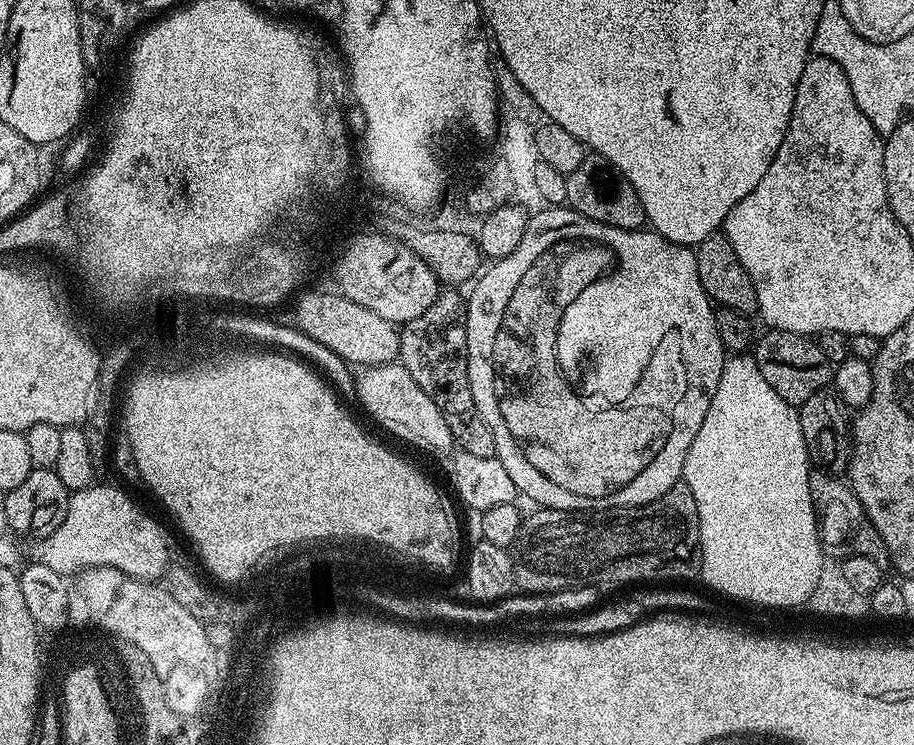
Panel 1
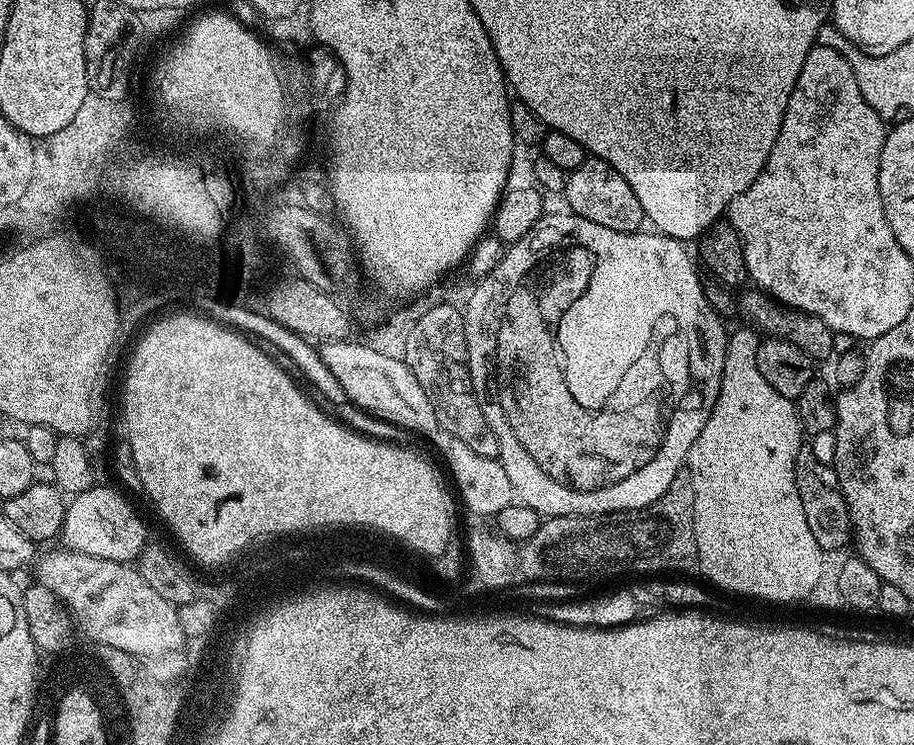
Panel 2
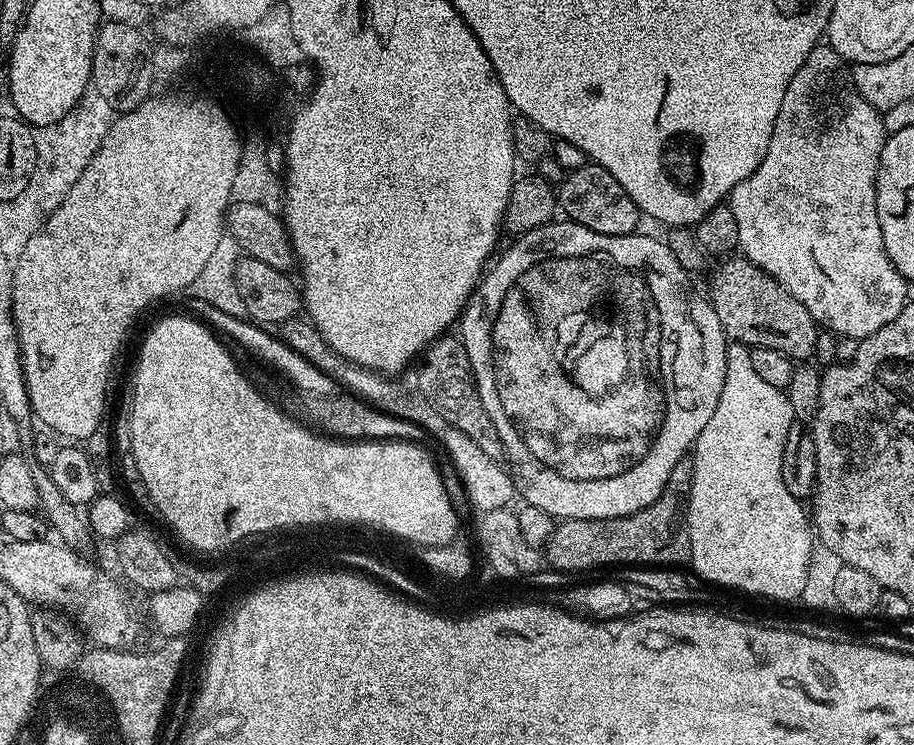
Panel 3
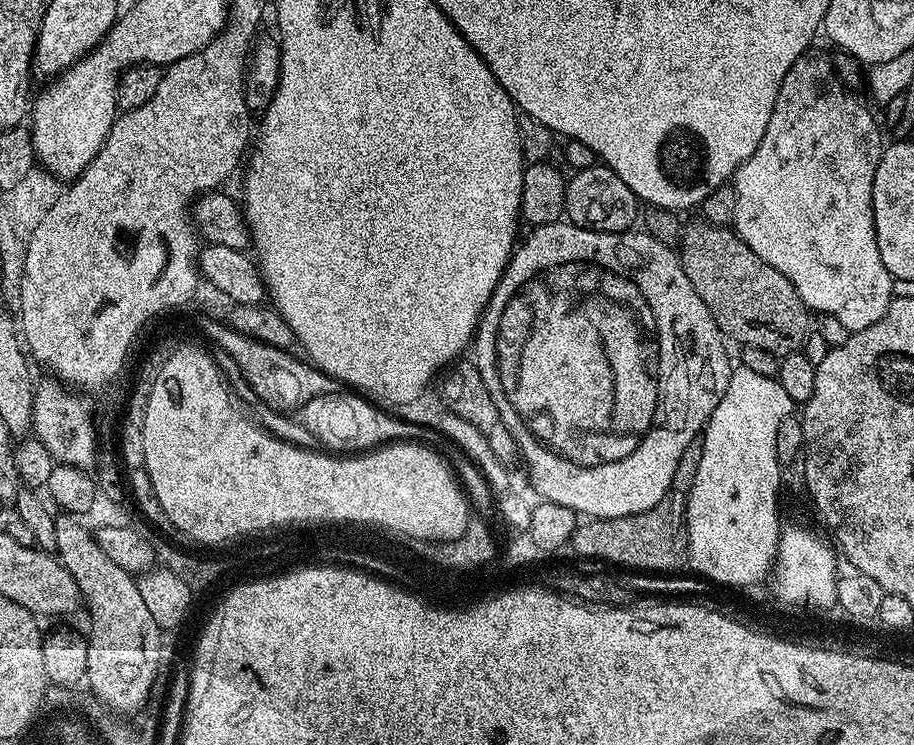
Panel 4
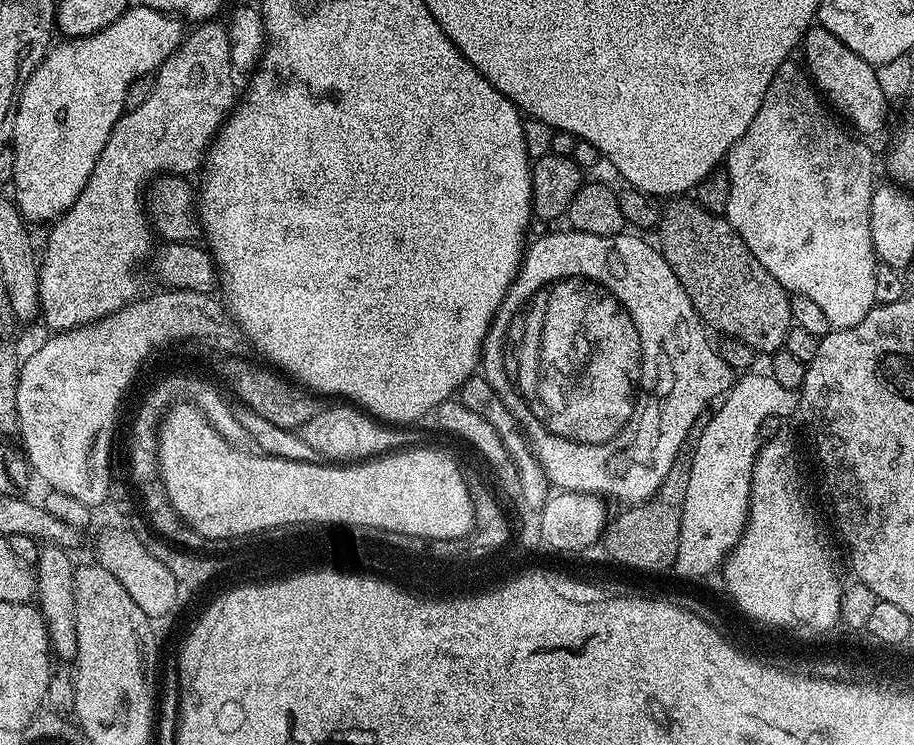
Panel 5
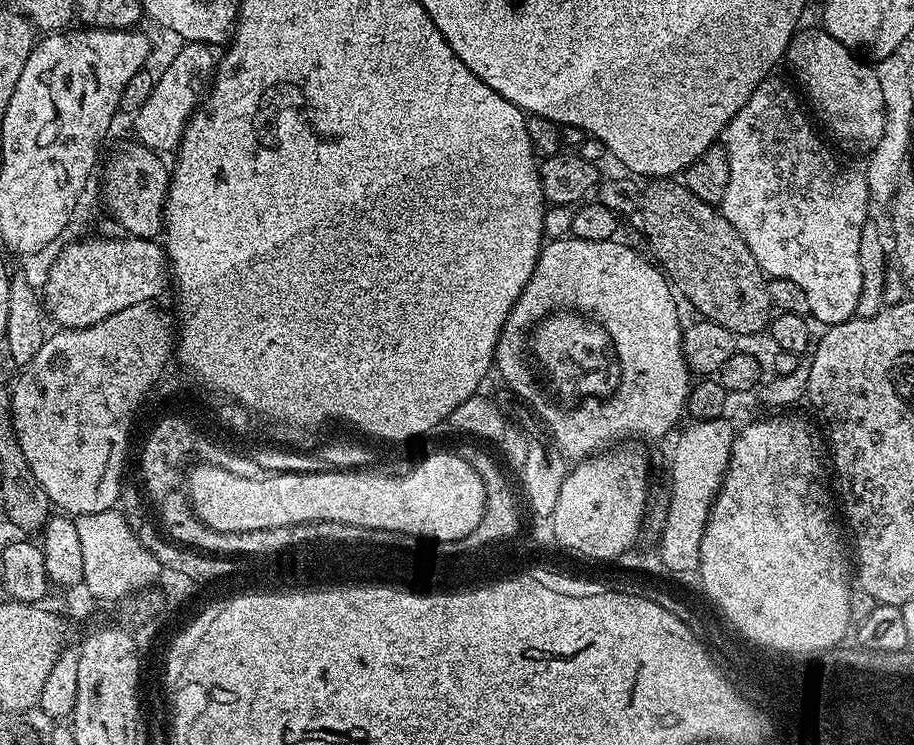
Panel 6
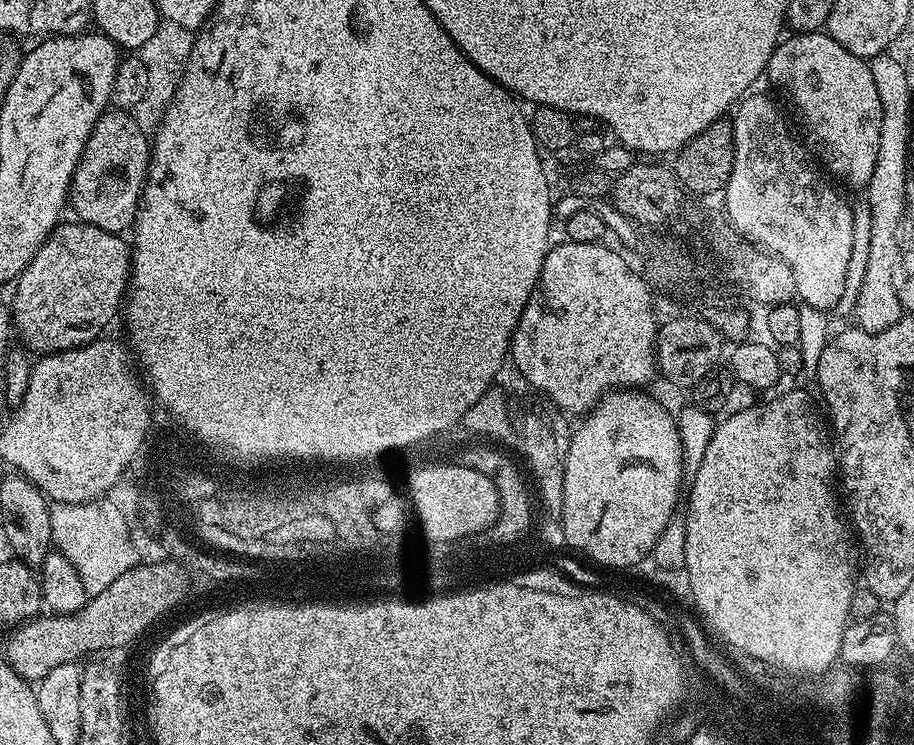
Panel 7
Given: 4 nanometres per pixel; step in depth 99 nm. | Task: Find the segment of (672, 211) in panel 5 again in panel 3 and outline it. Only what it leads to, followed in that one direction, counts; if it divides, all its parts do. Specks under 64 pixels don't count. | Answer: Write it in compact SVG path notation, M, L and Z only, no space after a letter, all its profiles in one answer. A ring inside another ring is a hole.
M732 254L719 261L720 269L712 276L712 292L710 299L712 309L718 314L718 318L724 327L724 335L729 341L746 344L749 348L765 347L771 350L781 351L793 362L804 362L816 355L816 334L818 325L816 319L790 294L783 288L777 280L766 270L762 270L754 262L744 259L743 255Z

